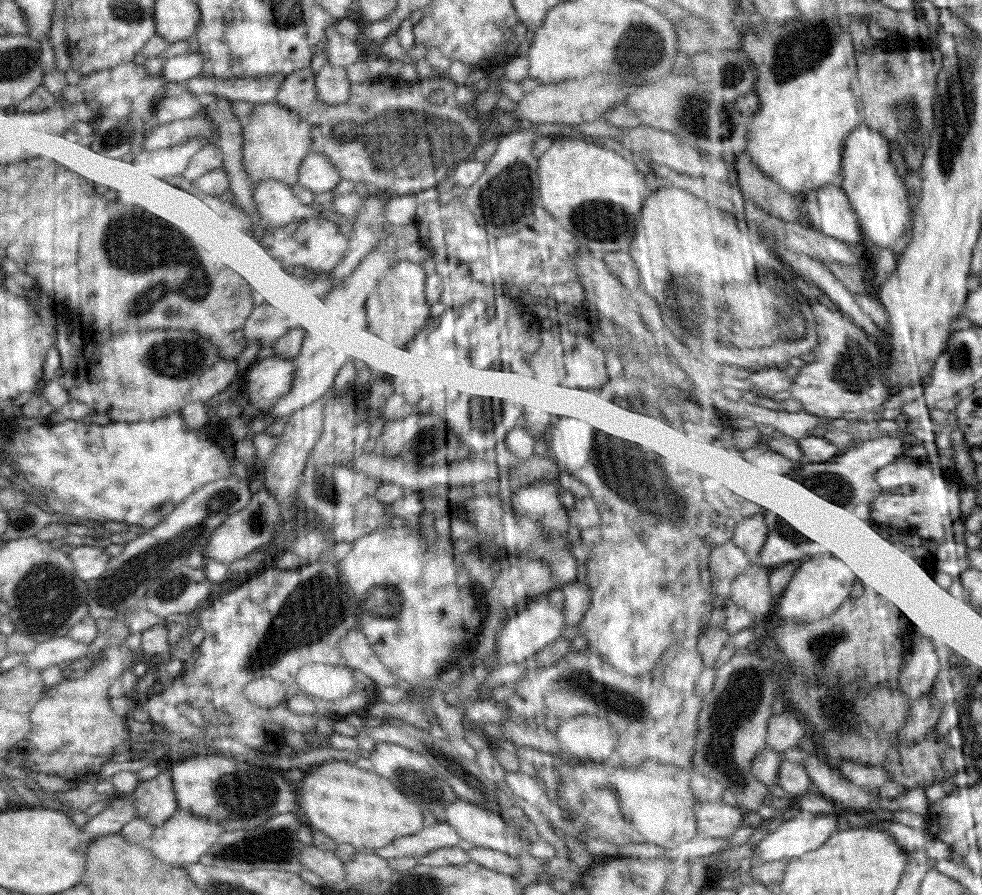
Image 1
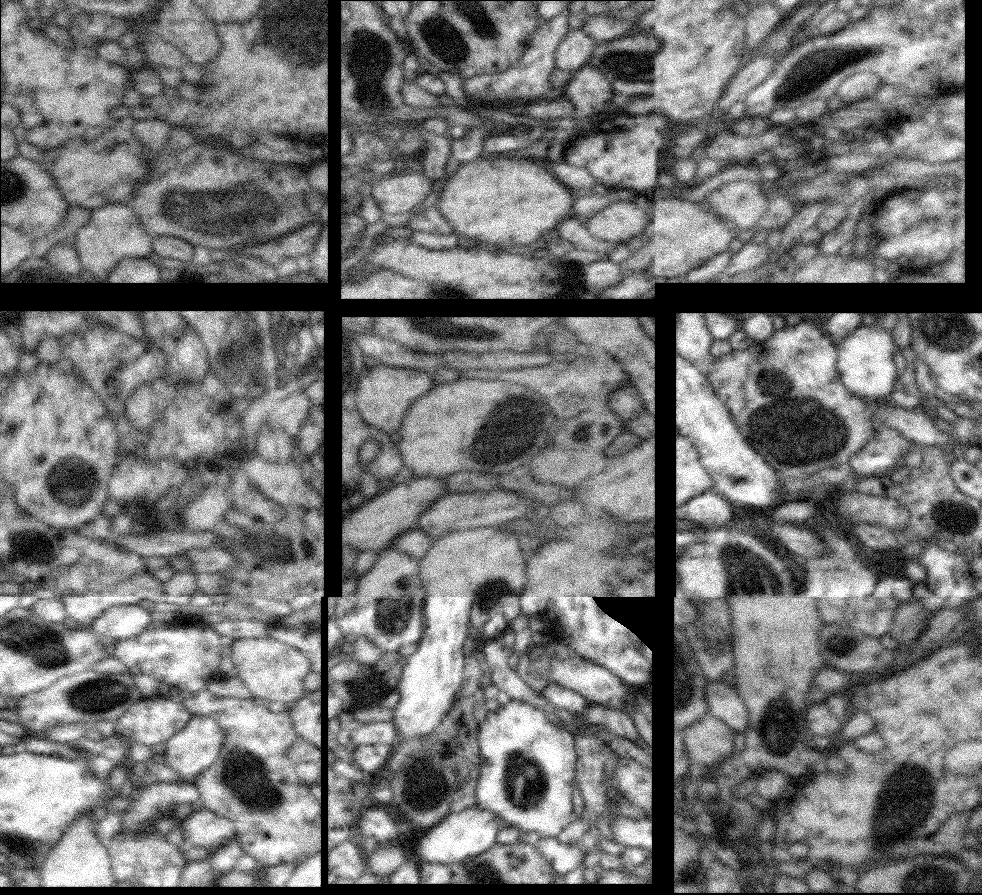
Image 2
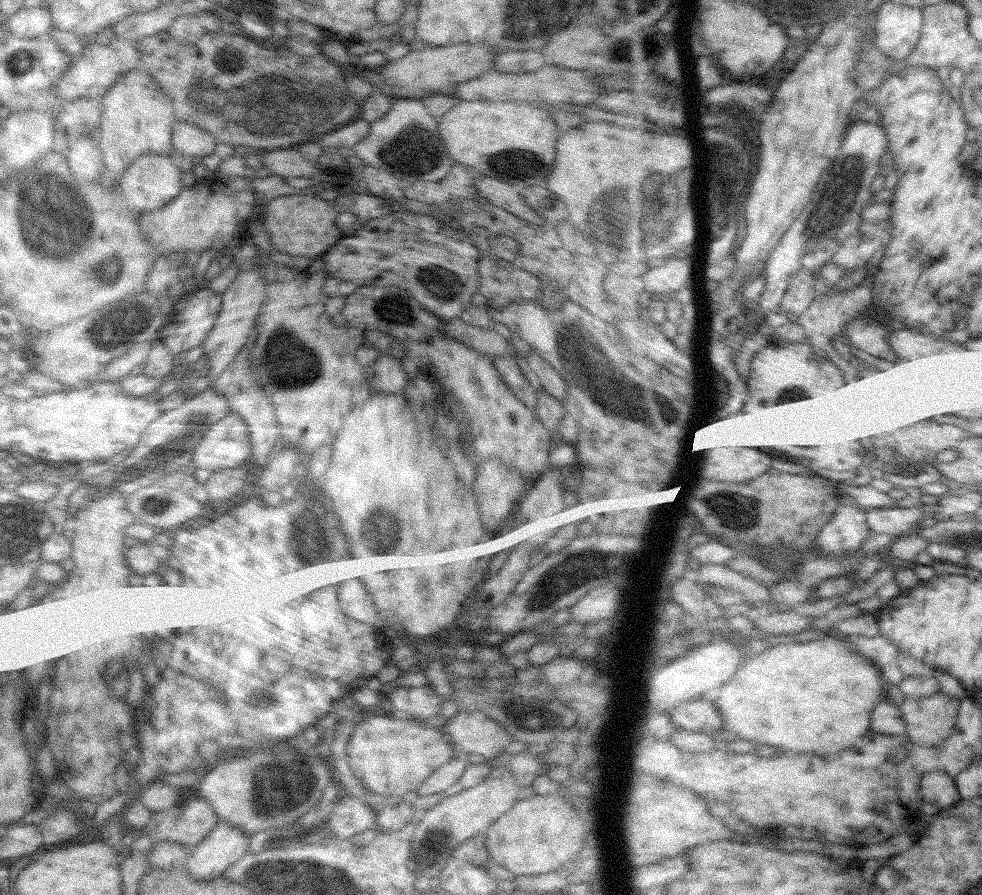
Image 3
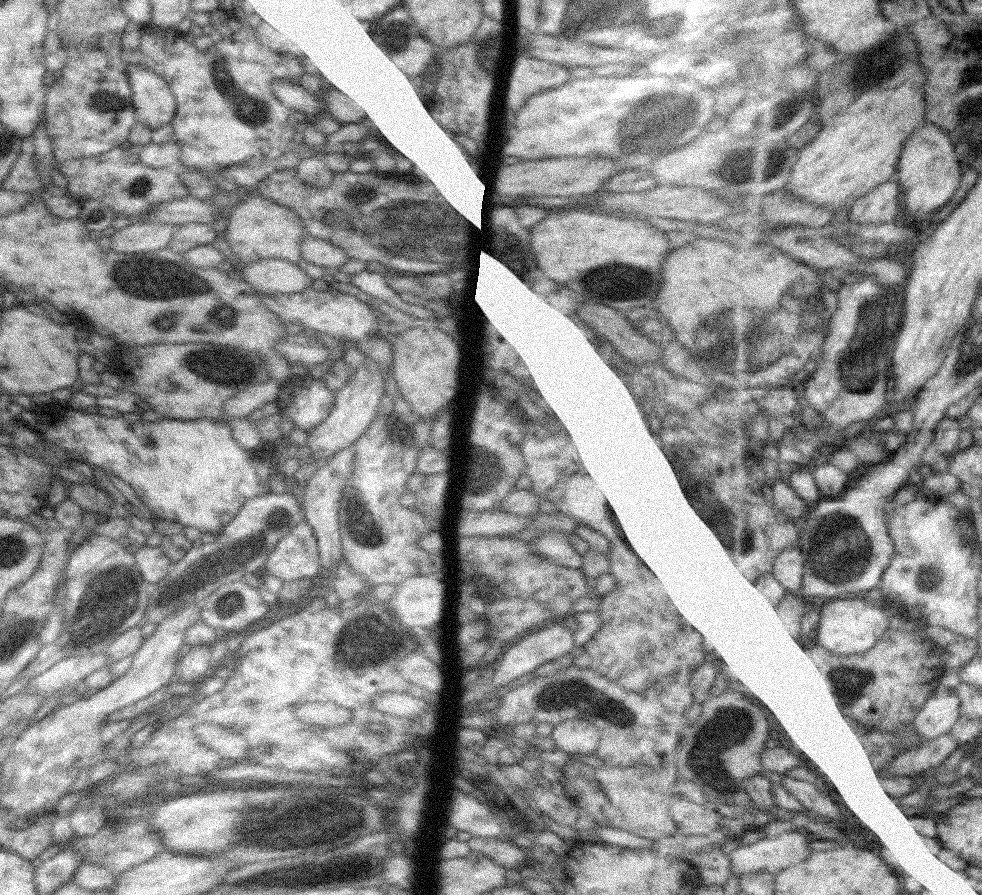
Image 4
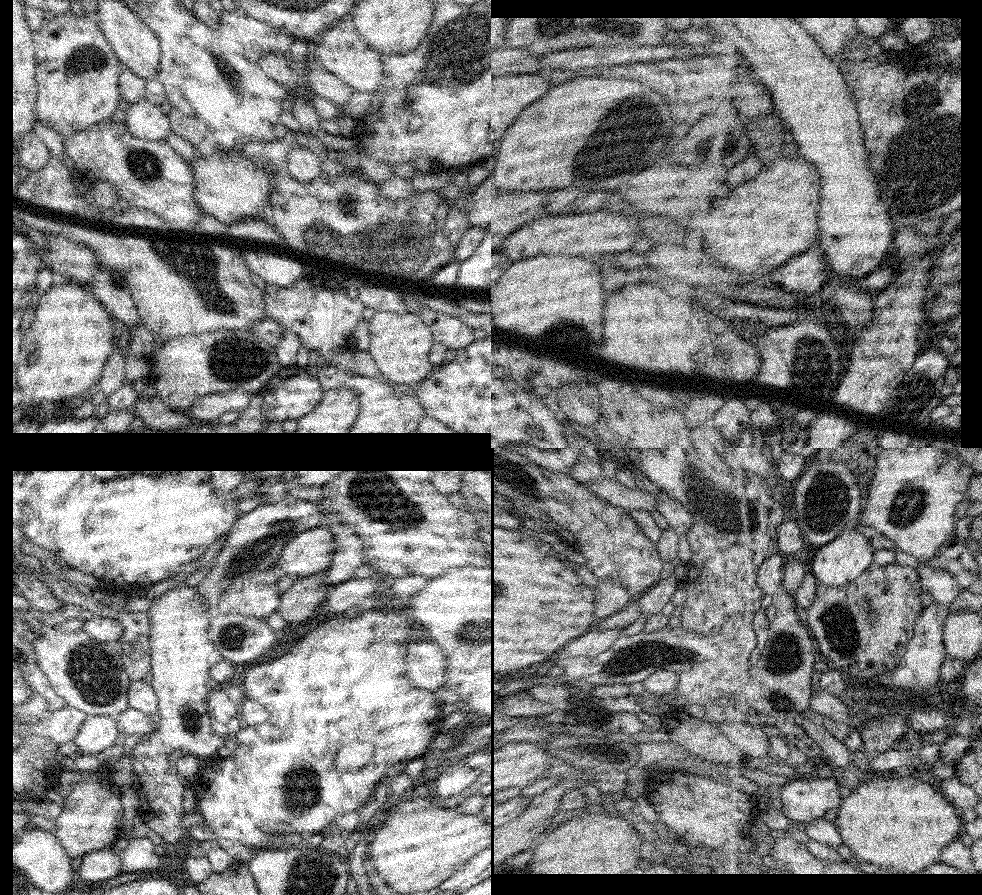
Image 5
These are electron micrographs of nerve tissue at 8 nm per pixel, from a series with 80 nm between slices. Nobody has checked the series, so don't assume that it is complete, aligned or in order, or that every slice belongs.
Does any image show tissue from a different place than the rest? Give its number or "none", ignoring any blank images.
none

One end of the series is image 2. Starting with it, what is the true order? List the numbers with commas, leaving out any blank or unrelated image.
2, 5, 3, 4, 1

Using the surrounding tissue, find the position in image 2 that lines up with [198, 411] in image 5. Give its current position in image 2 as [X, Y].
[65, 736]

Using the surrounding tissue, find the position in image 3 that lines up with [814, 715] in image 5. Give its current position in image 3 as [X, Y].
[689, 586]

